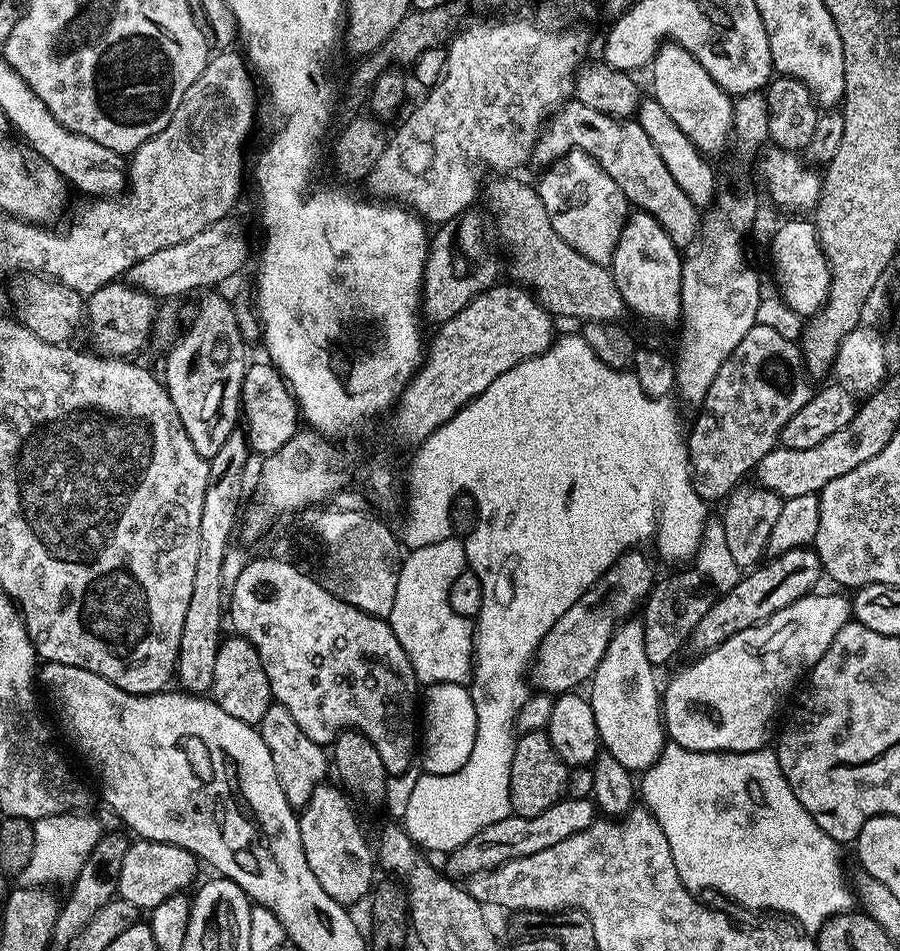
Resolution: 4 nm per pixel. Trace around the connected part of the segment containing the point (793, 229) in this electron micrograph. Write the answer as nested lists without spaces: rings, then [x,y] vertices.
[[[788,218],[772,236],[772,268],[784,295],[784,304],[792,312],[811,318],[822,310],[830,294],[832,268],[820,245],[815,223],[808,218]]]

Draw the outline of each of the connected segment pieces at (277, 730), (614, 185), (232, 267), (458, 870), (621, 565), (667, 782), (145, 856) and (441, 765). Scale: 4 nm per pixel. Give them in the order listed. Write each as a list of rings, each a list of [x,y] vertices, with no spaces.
[[[273,703],[260,725],[258,731],[273,759],[274,770],[282,785],[286,800],[297,810],[309,801],[317,785],[325,781],[328,756],[325,749],[306,737],[298,727],[298,722],[290,717],[290,712],[281,704]]]
[[[581,148],[564,153],[541,172],[544,173],[535,189],[542,198],[542,206],[546,206],[546,214],[550,214],[554,230],[558,230],[559,236],[570,242],[578,254],[586,254],[590,262],[611,265],[618,238],[630,215],[628,199],[618,182],[614,182],[614,178],[602,170],[600,163]]]
[[[229,218],[214,222],[214,226],[206,226],[206,230],[202,230],[202,234],[194,234],[190,242],[178,242],[178,246],[166,246],[166,250],[158,250],[150,254],[150,258],[142,258],[142,262],[126,274],[126,280],[133,288],[141,288],[157,298],[184,296],[195,288],[208,290],[220,286],[216,284],[230,279],[247,260],[248,236],[235,218]]]
[[[580,794],[565,795],[563,800],[554,802],[550,810],[542,810],[542,814],[533,816],[509,814],[502,818],[502,822],[494,822],[494,826],[478,830],[478,834],[474,834],[470,842],[447,853],[447,875],[452,878],[461,878],[460,876],[471,878],[480,872],[488,872],[491,868],[502,866],[514,858],[538,854],[538,850],[546,850],[549,846],[558,846],[558,842],[566,842],[566,838],[574,838],[574,834],[589,828],[597,816],[598,809],[595,803]]]
[[[644,550],[622,553],[604,571],[600,581],[586,594],[582,594],[582,598],[578,598],[578,602],[574,602],[574,606],[570,606],[570,610],[558,618],[558,622],[554,622],[546,638],[542,638],[530,665],[530,684],[533,689],[544,694],[563,694],[591,681],[616,628],[629,619],[652,592],[658,573],[652,569],[653,557],[649,556]]]
[[[673,742],[665,743],[656,763],[645,769],[639,777],[638,792],[642,797],[643,807],[652,812],[658,826],[662,826],[662,834],[666,834],[666,842],[670,846],[670,854],[678,870],[678,878],[682,878],[689,892],[701,894],[700,892],[709,888],[710,891],[721,892],[722,895],[729,896],[730,899],[737,900],[738,903],[745,904],[748,908],[769,908],[772,912],[785,912],[786,915],[793,916],[801,924],[799,927],[808,934],[819,932],[820,927],[831,916],[853,911],[854,888],[850,880],[844,877],[844,864],[840,861],[841,845],[825,834],[818,826],[818,822],[810,818],[802,802],[794,798],[794,790],[790,790],[782,774],[782,766],[778,766],[778,758],[771,747],[765,746],[756,752],[695,752],[684,749],[683,746]]]
[[[137,839],[129,843],[126,858],[122,858],[120,883],[118,885],[119,899],[130,902],[137,910],[156,908],[166,898],[181,895],[192,884],[196,876],[198,858],[190,850],[182,846],[174,846],[166,842]]]
[[[434,683],[425,687],[420,710],[420,763],[427,775],[456,773],[470,758],[477,738],[477,711],[471,689],[458,683]]]

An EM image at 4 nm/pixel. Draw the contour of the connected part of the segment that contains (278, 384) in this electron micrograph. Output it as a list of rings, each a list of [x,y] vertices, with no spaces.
[[[269,361],[252,363],[245,369],[241,413],[249,449],[265,456],[281,449],[300,428],[299,401],[287,379]]]

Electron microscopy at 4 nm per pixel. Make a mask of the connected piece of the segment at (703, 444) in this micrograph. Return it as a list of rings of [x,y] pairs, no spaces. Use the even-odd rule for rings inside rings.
[[[757,322],[752,329],[734,346],[730,358],[722,362],[722,370],[714,374],[710,390],[703,404],[699,405],[696,421],[690,424],[688,437],[688,463],[692,465],[692,485],[694,490],[706,502],[723,501],[732,493],[733,488],[753,471],[766,454],[777,447],[782,426],[810,402],[814,391],[810,383],[808,365],[804,363],[804,354],[799,343],[788,336],[783,336],[776,328],[764,322]]]

